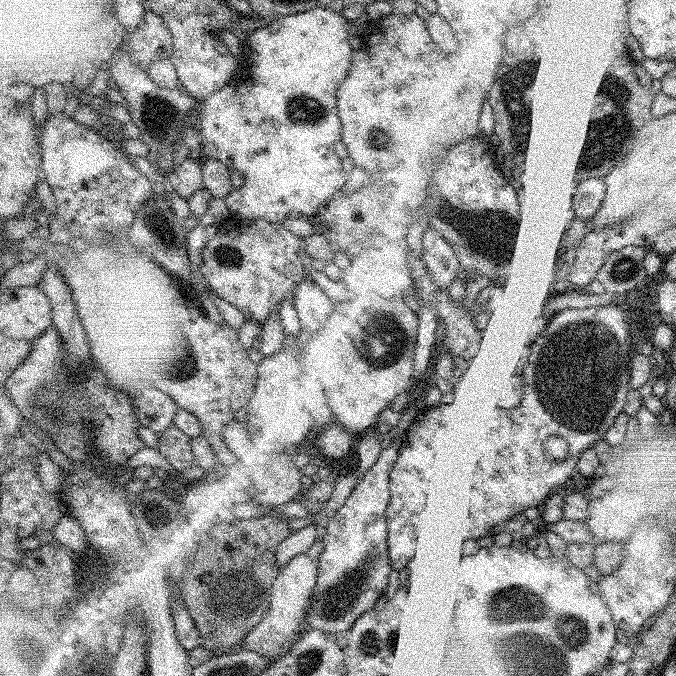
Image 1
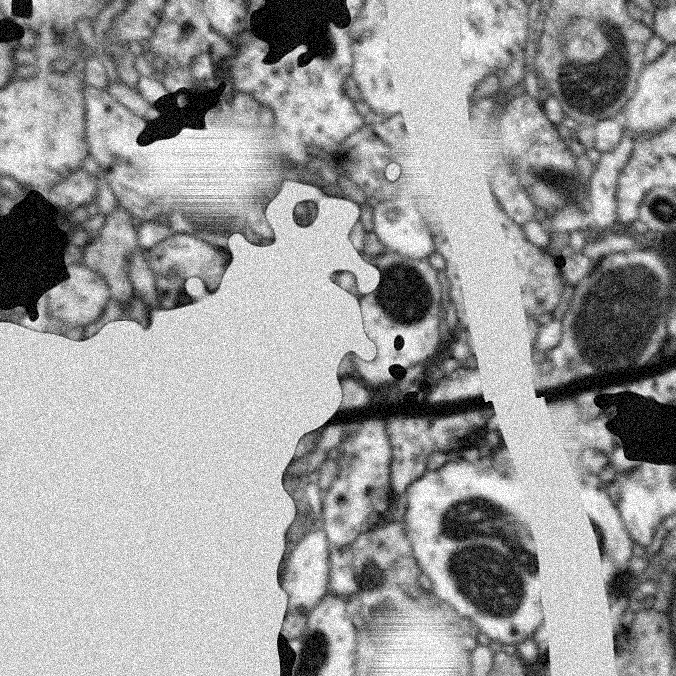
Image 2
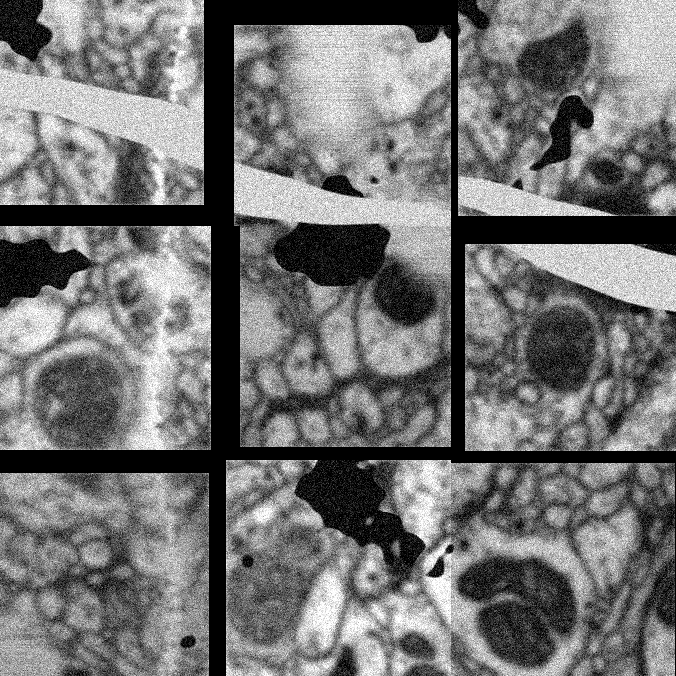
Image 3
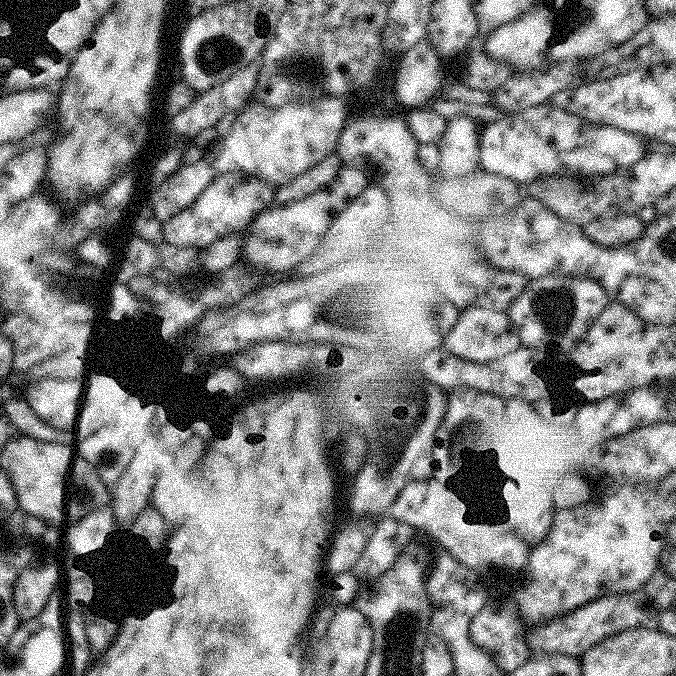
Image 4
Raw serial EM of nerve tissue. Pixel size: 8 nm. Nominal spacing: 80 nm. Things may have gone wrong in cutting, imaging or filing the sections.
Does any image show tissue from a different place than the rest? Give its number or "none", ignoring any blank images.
4

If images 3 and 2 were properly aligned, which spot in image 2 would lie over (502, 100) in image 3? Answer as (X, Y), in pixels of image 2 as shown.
(546, 126)

